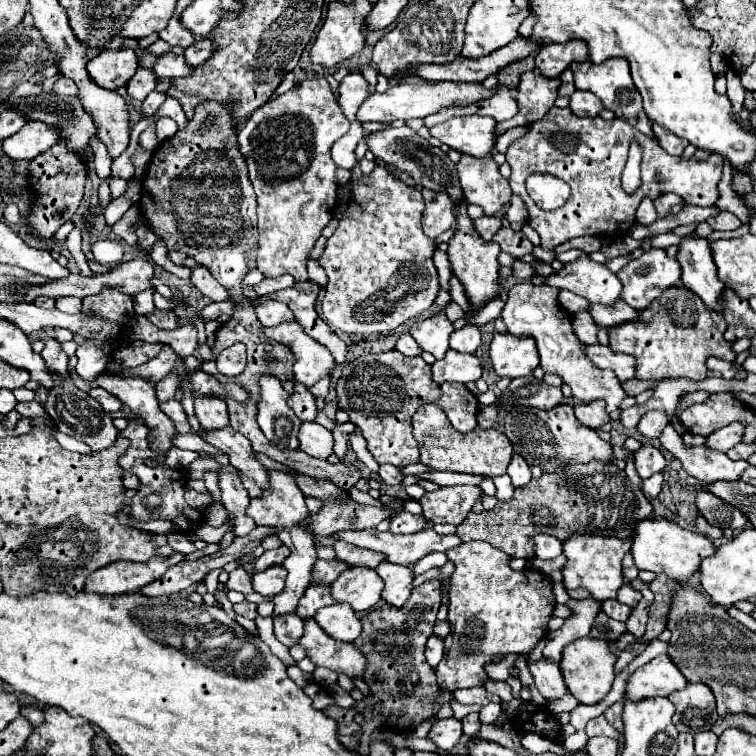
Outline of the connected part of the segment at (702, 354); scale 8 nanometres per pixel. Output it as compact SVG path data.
M682 285L666 289L654 299L634 321L620 323L608 331L612 351L622 351L636 359L636 379L670 379L688 377L694 381L706 379L706 359L710 355L724 361L734 361L736 353L732 345L722 337L726 321L720 313L708 311L698 295L692 295Z

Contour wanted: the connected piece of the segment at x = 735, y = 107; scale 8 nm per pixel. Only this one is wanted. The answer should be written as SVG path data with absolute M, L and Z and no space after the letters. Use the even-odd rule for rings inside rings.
M728 70L725 74L727 79L727 96L732 103L732 112L738 116L744 106L745 89L740 81L739 75L733 70Z

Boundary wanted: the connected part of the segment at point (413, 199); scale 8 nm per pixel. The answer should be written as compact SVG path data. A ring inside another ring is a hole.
M374 167L370 175L362 175L358 181L352 181L352 197L346 213L342 215L334 235L326 241L326 249L318 259L328 275L322 313L332 327L344 333L388 335L398 325L418 317L434 303L438 293L438 273L432 263L432 253L436 245L422 233L422 211L424 199L420 191L394 179L384 167Z

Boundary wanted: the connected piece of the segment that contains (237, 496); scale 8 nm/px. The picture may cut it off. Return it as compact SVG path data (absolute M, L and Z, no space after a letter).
M218 473L218 487L222 493L222 503L228 509L228 515L234 517L232 533L246 535L248 531L252 531L252 527L256 527L256 525L246 515L250 497L248 497L248 491L244 489L240 477L234 473Z

